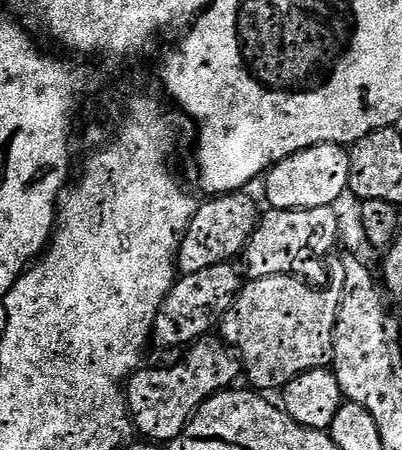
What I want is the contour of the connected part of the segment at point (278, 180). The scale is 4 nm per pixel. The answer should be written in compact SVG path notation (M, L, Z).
M317 144L300 150L265 173L266 200L271 209L296 210L297 208L329 208L337 205L342 191L350 186L348 166L350 153L340 144Z

